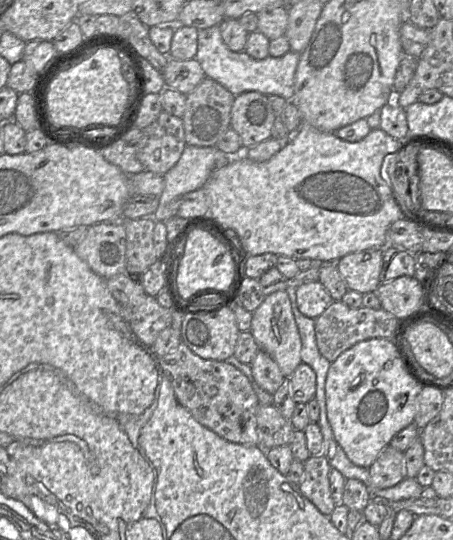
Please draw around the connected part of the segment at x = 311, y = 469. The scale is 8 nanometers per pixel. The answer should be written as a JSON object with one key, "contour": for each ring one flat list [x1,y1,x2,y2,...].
{"contour":[[323,455,310,456,303,463,303,481,299,488,322,514,329,517,336,506,331,495,329,481,332,467]]}

